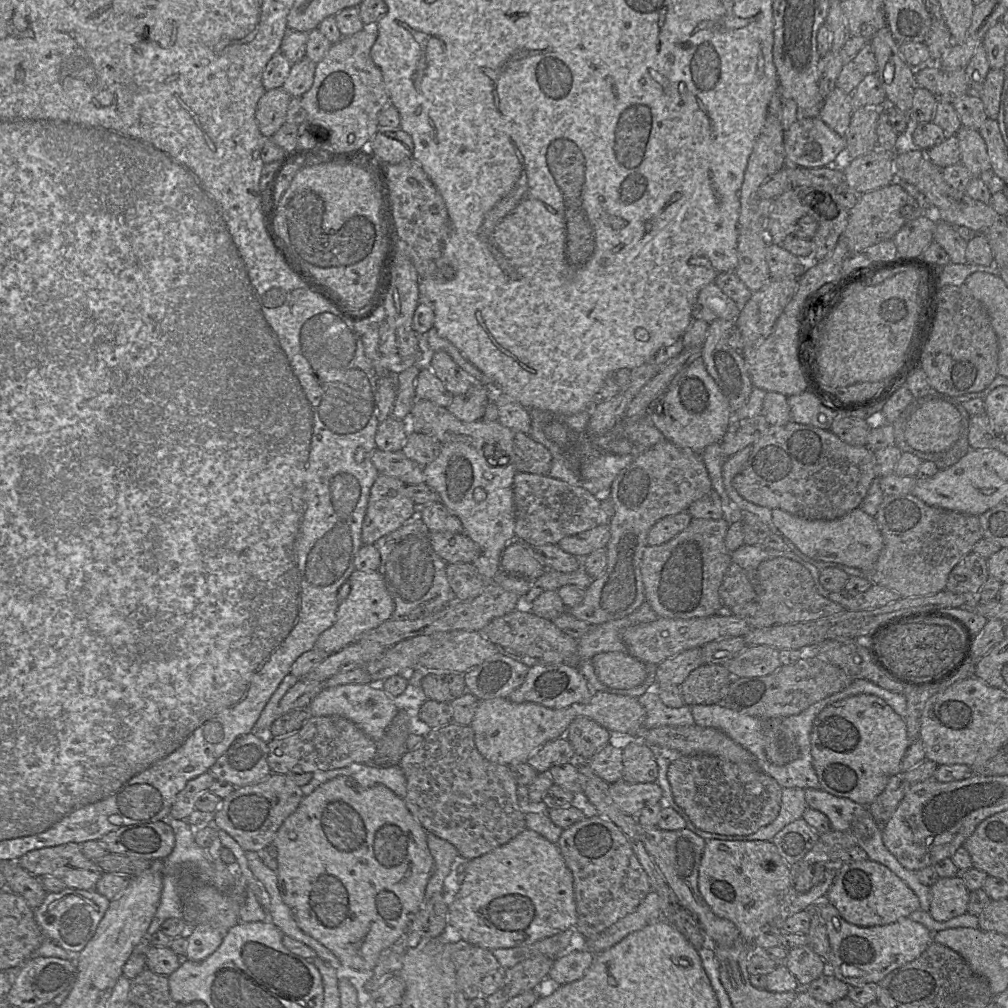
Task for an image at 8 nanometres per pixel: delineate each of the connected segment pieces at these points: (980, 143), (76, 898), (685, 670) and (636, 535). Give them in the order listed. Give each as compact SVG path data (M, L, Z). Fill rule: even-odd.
M961 126L956 136L960 147L960 162L972 177L979 177L990 169L986 144L978 130Z
M66 887L61 892L48 893L41 906L34 910L34 917L46 939L50 939L67 951L80 953L94 936L110 902L95 889L81 890ZM50 917L54 918L52 922L48 922Z
M701 647L685 650L656 666L655 686L680 686L688 675L703 664Z
M663 441L643 451L612 482L609 492L614 505L614 515L608 521L610 539L606 545L607 564L603 573L585 590L583 600L576 606L566 609L573 617L589 625L603 624L624 618L633 613L644 601L644 586L641 576L641 561L647 536L651 527L660 519L687 510L690 505L705 496L712 489L701 453L680 448Z

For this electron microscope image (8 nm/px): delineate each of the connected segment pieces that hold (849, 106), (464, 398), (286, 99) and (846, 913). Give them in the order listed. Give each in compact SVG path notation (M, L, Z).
M835 87L824 99L819 117L836 133L845 136L853 111L853 94Z
M475 387L465 394L454 396L447 409L458 420L470 423L483 419L489 401L488 388Z
M283 87L266 91L259 99L255 118L261 134L272 137L286 123L291 95Z
M870 859L838 864L838 873L827 893L827 900L836 907L840 915L849 923L857 926L884 926L908 916L920 909L917 895L885 865Z

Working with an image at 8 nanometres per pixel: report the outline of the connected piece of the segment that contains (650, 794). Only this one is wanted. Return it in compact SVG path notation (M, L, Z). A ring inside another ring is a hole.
M620 781L610 784L609 793L620 810L634 817L646 806L663 804L663 791L657 783L630 784Z

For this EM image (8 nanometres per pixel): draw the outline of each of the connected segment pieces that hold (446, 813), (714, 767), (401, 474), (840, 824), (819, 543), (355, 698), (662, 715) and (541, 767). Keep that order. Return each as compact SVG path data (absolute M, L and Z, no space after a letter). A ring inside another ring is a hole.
M451 722L441 728L428 730L420 746L403 755L398 766L402 769L406 779L406 795L403 800L407 809L427 833L432 833L451 843L457 849L459 857L461 858L460 860L472 860L482 856L495 848L508 843L526 829L525 813L519 805L519 799L517 796L518 784L511 773L510 767L491 763L482 757L475 746L474 733L470 726L463 726Z
M682 755L668 768L674 801L699 829L723 835L749 835L778 816L782 787L757 766L735 763L716 756Z
M377 449L372 462L379 475L395 477L406 485L424 483L424 468L408 459L402 451L385 452Z
M819 788L805 790L807 807L825 814L831 823L832 831L847 831L853 820L862 815L868 807L849 798L838 797Z
M855 508L834 520L804 519L781 509L772 509L772 522L806 556L861 569L867 575L874 569L883 547L883 537L875 517Z
M345 684L324 687L310 702L308 711L313 717L339 716L345 718L358 726L373 741L378 741L399 710L393 699L384 692L379 684Z
M655 689L646 691L637 699L645 710L642 729L652 729L661 726L695 725L689 706L683 705L680 708L668 707L663 704Z
M565 736L549 741L537 749L527 760L527 763L534 768L538 774L549 774L549 770L555 766L569 762L576 762L576 754Z

